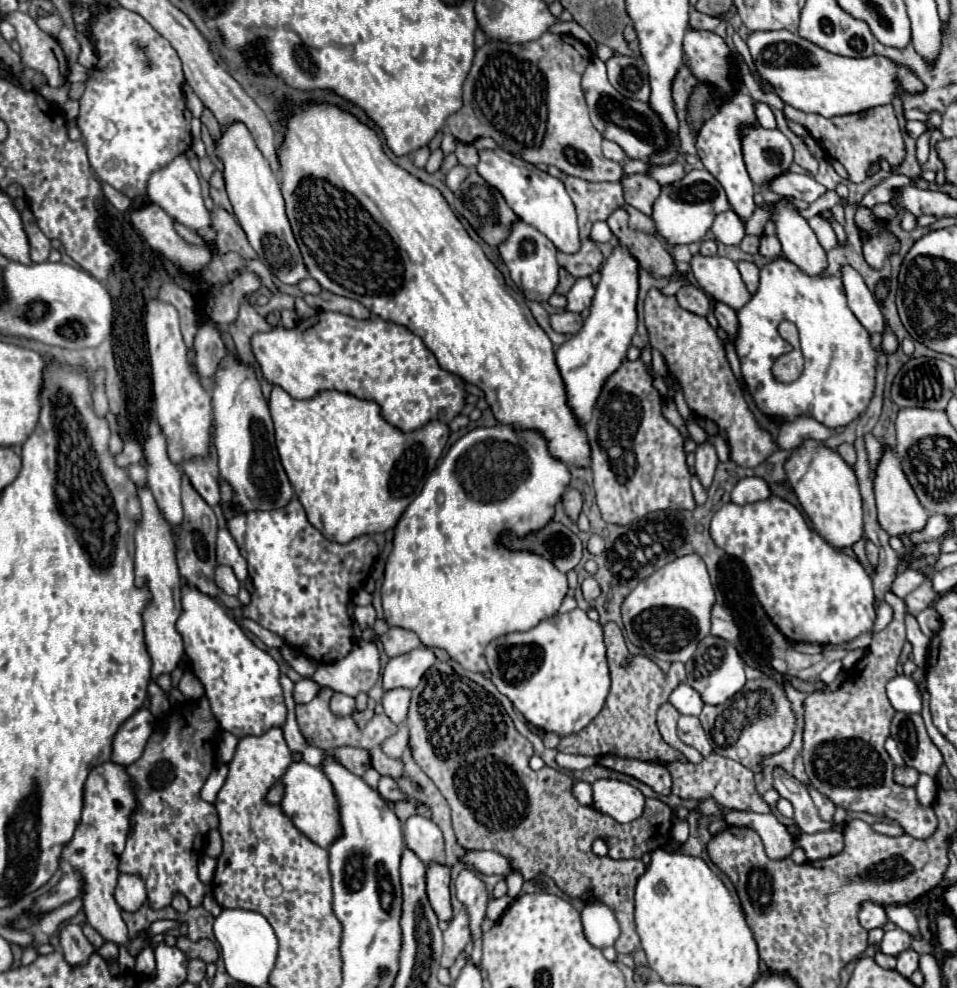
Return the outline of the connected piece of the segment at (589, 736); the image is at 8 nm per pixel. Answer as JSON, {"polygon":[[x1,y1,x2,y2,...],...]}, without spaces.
{"polygon":[[608,622,604,626,604,642,606,642,606,658,612,674,612,688,606,698,606,704,602,712,578,734,566,736,560,740,558,750,566,754,584,754,584,756,602,756,602,754,614,754,620,758,638,758,646,762,658,762,668,764,672,760,684,760,684,756,670,748,656,726,656,712,658,708,668,700,670,692,684,682,684,664,678,666,676,674,670,670,664,674,650,658,630,654,622,636,622,630]]}

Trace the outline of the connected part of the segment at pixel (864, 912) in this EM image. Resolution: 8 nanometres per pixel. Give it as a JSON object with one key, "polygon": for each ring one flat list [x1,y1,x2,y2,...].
{"polygon":[[864,902,862,908,860,908,860,924,866,928,866,930,874,930,874,928,884,928,890,920,886,916,886,910,882,906,876,906,876,904,870,904,870,902]]}

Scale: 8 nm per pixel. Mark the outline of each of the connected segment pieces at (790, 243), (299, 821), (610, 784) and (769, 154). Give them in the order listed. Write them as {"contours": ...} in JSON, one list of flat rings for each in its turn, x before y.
{"contours":[[[778,202,772,218,776,220,776,236,782,242,782,254,804,274,820,276,828,268,828,258,808,222,798,216,790,202]],[[292,762,282,776,282,784,284,784,284,798,280,802,280,808,284,810,284,814,290,816,294,826,300,832,304,832,314,844,328,848,340,834,336,796,332,792,330,780,324,776,320,768,314,768,306,762]],[[600,778,592,782,594,808,602,814,612,816,616,822,632,822,642,814,644,796,642,792,622,780]],[[744,128,742,152,748,174,758,190,764,190,770,178,790,172,794,164,792,144,780,130]]]}

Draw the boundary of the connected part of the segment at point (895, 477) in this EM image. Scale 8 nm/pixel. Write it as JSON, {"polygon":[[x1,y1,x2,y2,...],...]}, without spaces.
{"polygon":[[888,448,884,450,884,458,880,460,878,468,876,468,876,480,874,480,874,492,876,492,876,506,878,506,878,522,880,526,890,534,890,536,910,536,912,532,920,532,926,528,928,522,928,514,922,508,922,504,918,502,912,486,908,484,898,456,894,452,890,452]]}

